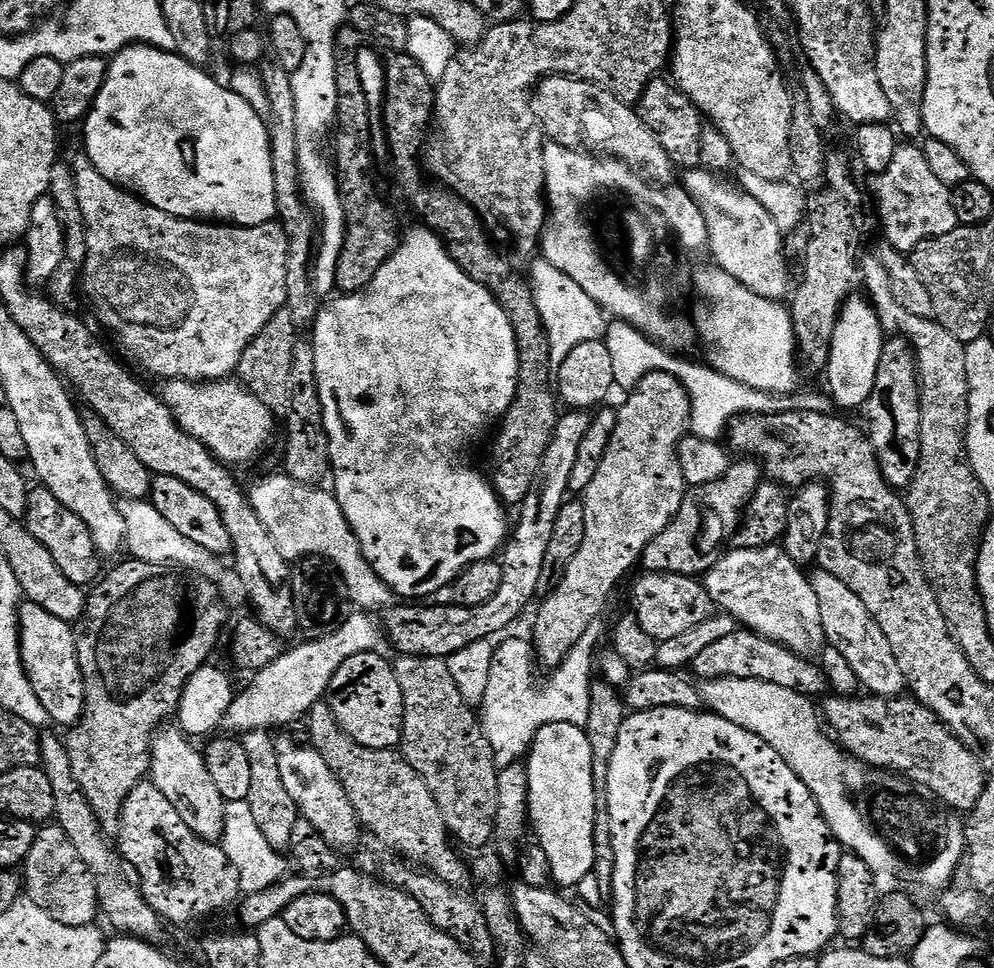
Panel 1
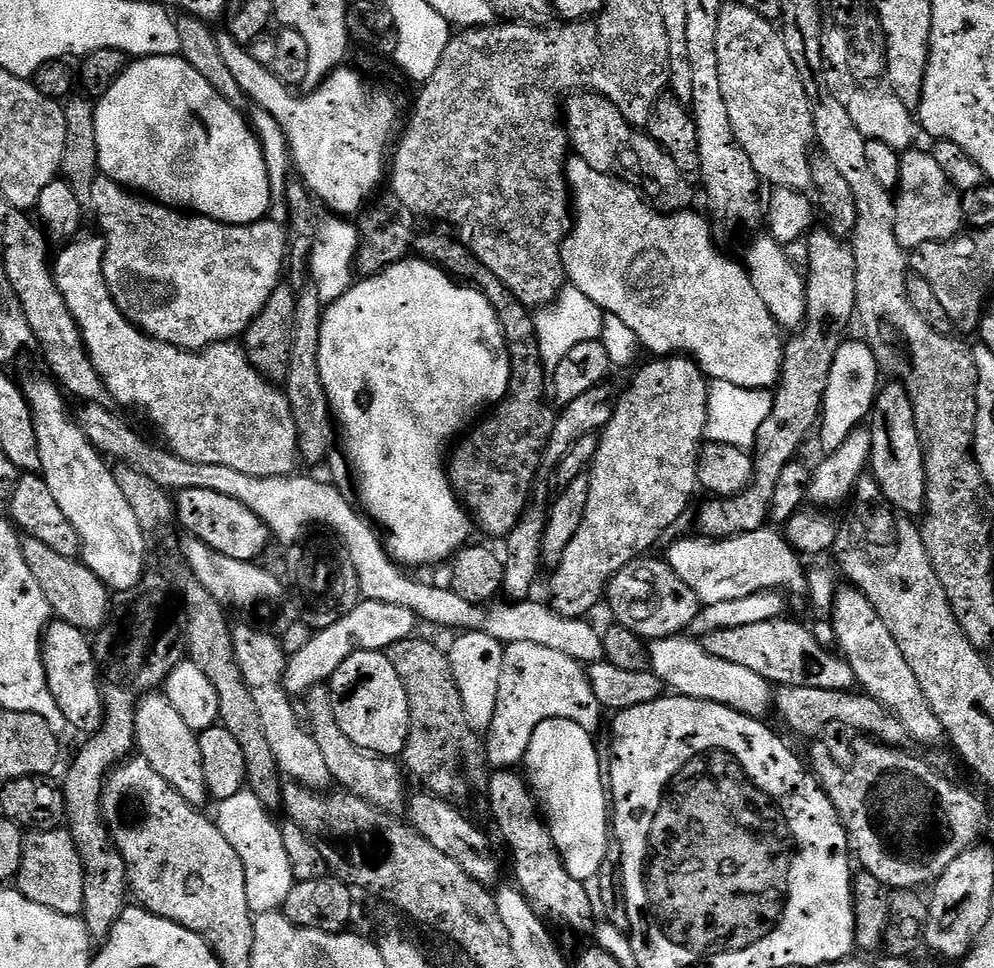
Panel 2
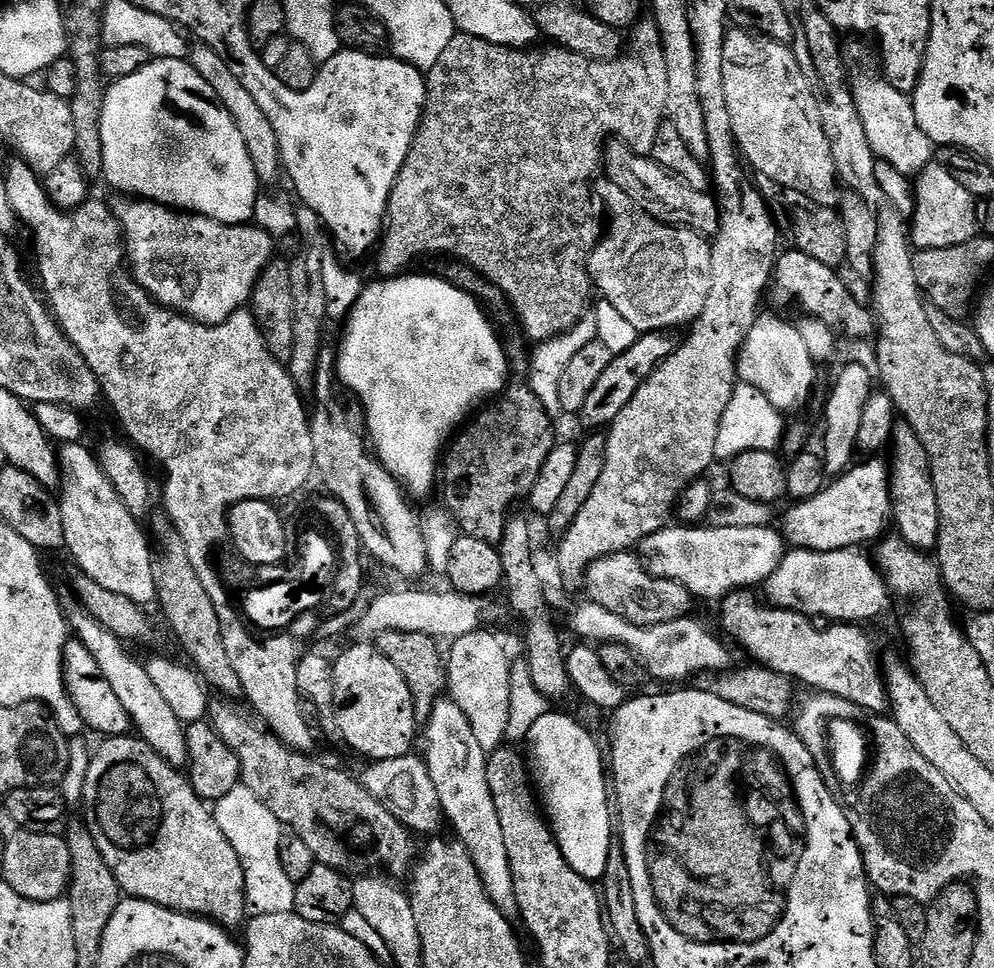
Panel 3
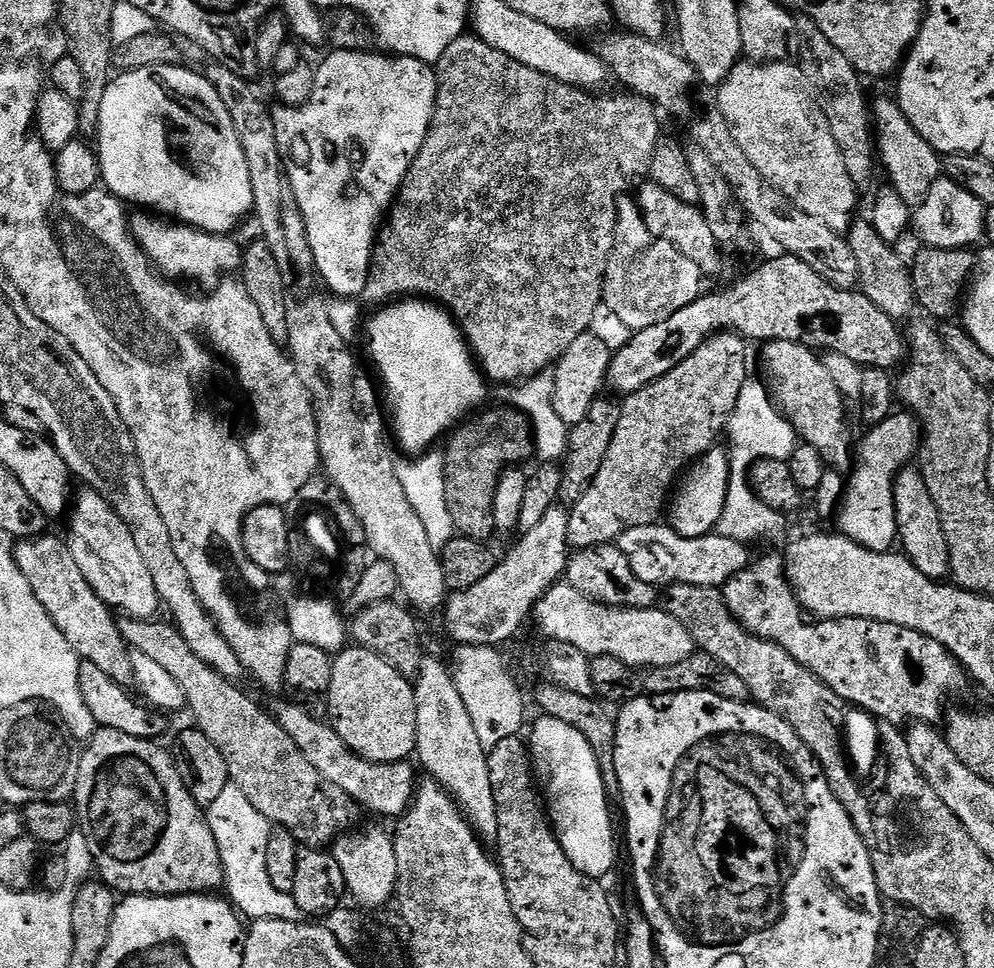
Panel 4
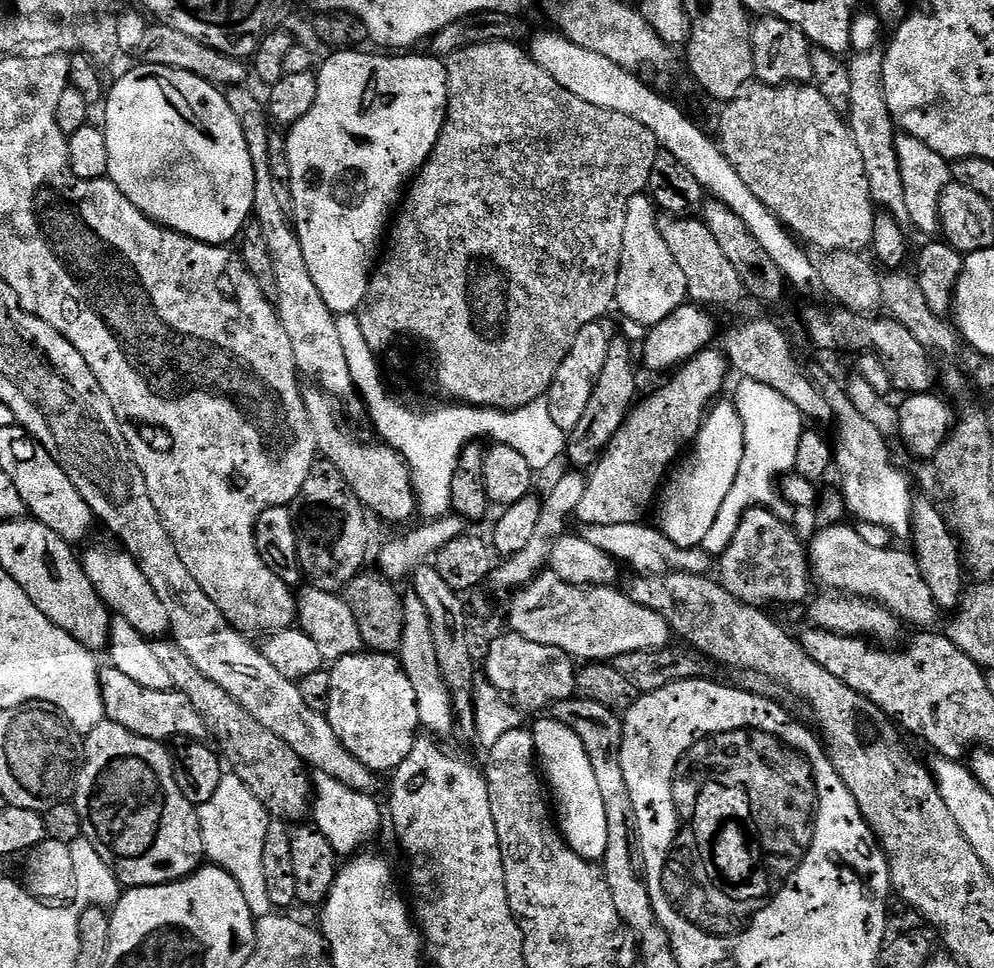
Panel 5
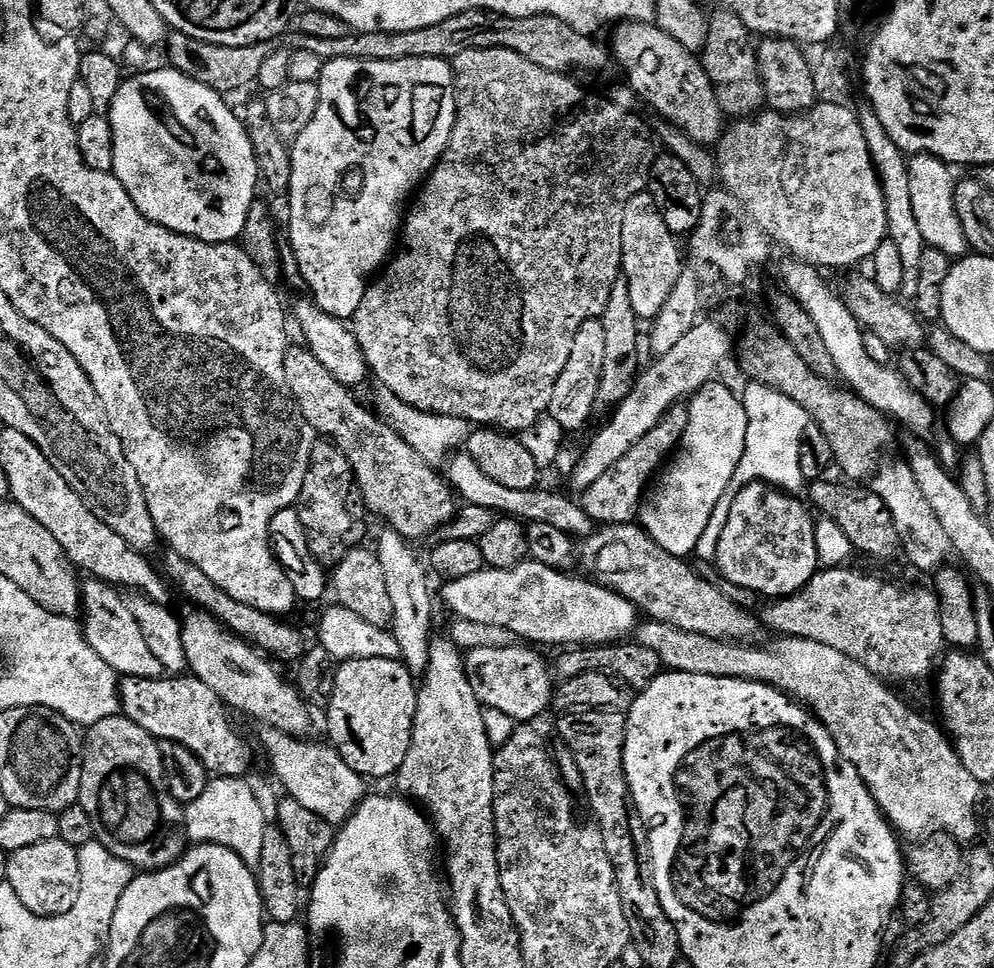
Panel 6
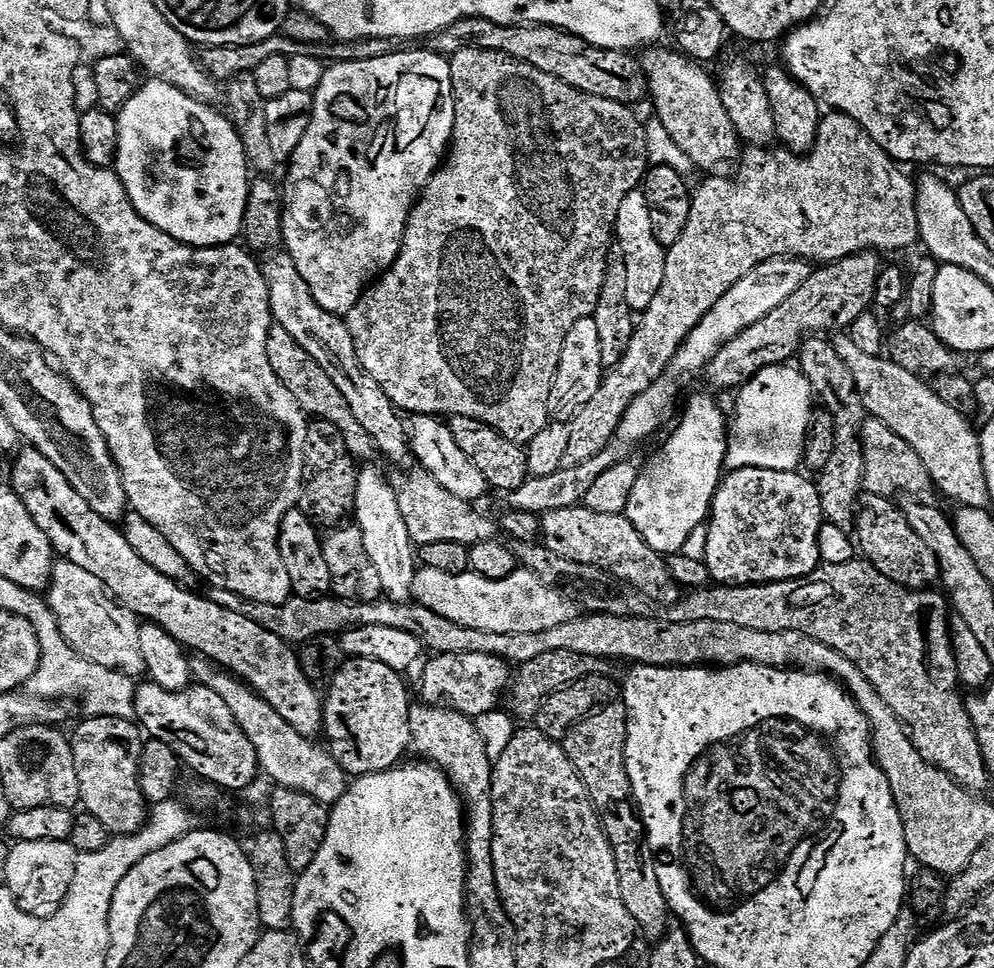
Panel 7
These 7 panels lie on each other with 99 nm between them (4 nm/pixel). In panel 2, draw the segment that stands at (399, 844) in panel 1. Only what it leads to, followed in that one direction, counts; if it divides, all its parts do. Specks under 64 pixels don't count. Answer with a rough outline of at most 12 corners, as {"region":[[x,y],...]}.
{"region":[[327,687],[303,700],[333,781],[382,812],[406,808],[405,769],[354,746]]}

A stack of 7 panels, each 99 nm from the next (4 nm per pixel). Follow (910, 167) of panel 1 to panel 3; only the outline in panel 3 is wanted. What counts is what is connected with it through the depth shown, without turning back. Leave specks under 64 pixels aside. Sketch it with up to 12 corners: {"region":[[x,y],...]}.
{"region":[[939,164],[915,177],[910,240],[949,248],[977,235],[975,196]]}

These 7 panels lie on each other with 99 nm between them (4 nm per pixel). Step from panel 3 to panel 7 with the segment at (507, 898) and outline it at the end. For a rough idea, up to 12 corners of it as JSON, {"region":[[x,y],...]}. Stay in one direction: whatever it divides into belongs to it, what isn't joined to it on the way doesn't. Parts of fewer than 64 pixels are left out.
{"region":[[361,467],[354,523],[384,596],[413,599],[418,548],[393,481]]}

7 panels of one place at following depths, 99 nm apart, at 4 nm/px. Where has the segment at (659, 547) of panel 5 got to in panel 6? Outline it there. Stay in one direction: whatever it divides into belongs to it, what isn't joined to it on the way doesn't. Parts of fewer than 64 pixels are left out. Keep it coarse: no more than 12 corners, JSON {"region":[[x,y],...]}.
{"region":[[467,454],[446,479],[465,505],[521,522],[546,522],[573,538],[594,530],[579,503],[556,492],[509,490]]}

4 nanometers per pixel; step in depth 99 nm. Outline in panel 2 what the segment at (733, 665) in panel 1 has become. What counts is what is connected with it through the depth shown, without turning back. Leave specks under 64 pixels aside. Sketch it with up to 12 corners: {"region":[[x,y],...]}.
{"region":[[789,618],[703,637],[714,658],[780,688],[857,687],[854,670]]}

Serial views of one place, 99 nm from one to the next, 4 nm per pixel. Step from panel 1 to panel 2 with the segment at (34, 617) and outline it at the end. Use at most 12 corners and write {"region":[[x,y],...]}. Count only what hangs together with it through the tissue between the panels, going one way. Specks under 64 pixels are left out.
{"region":[[53,619],[40,658],[69,729],[104,721],[86,633]]}

